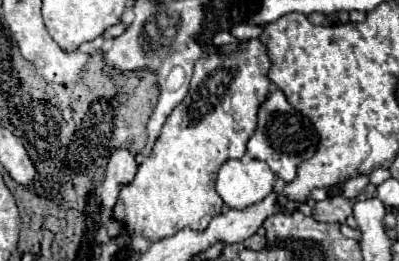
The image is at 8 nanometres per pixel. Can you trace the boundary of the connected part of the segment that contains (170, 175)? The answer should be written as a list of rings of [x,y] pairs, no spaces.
[[[259,40],[221,46],[219,52],[195,62],[189,94],[167,118],[153,146],[153,152],[143,164],[137,166],[135,178],[127,182],[127,186],[123,186],[123,190],[119,192],[113,218],[123,224],[127,238],[143,236],[149,242],[157,242],[185,228],[203,230],[203,226],[207,226],[207,222],[211,222],[215,214],[221,214],[223,200],[219,198],[219,194],[215,194],[215,174],[219,172],[219,166],[223,162],[231,158],[239,160],[245,156],[247,140],[257,128],[257,108],[269,94],[269,66],[271,60],[267,56],[267,48]]]

